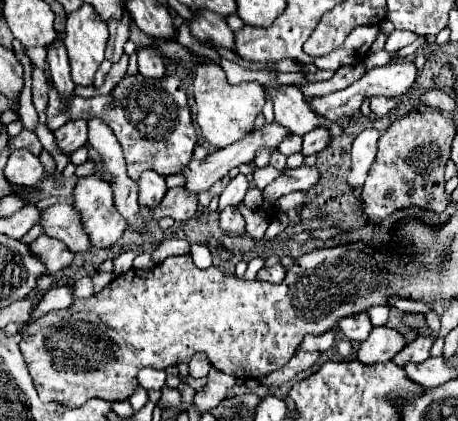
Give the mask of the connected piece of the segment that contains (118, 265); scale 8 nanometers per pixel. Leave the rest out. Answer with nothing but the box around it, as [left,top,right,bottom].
[113,247,141,275]

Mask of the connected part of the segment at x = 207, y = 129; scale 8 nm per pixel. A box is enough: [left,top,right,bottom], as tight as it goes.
[193,59,265,149]

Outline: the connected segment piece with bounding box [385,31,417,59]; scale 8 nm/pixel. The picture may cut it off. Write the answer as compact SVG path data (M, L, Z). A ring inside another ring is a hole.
M391 31L391 35L385 41L385 51L391 55L391 59L395 59L397 51L403 49L403 47L407 47L407 45L411 45L415 39L417 37L411 35L409 31Z

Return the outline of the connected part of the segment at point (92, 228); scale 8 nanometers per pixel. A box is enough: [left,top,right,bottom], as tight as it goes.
[71,175,129,249]

